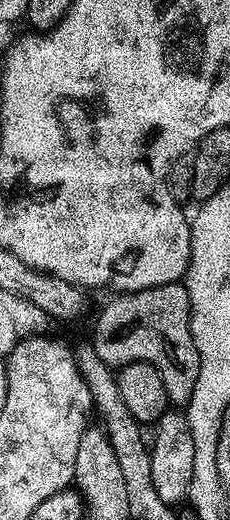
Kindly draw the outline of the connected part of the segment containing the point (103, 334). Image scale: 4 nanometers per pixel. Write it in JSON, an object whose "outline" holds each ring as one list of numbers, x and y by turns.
{"outline":[[186,284,149,287,112,298,96,319,95,334,89,337,89,344,106,365,122,367,134,361,144,361,157,367,165,383,168,402,175,407,186,407,201,371,199,352,191,337,191,304]]}

